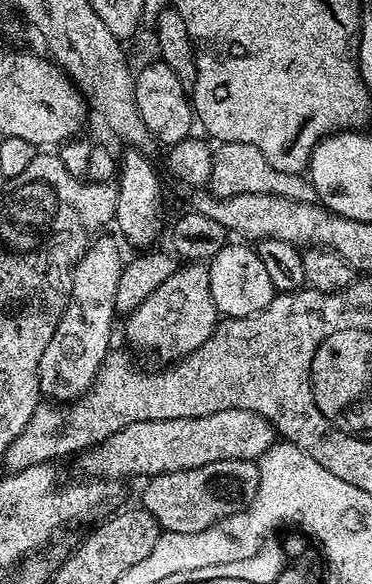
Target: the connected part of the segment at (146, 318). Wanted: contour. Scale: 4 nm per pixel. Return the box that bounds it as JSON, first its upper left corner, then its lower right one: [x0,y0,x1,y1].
[126,264,217,360]

